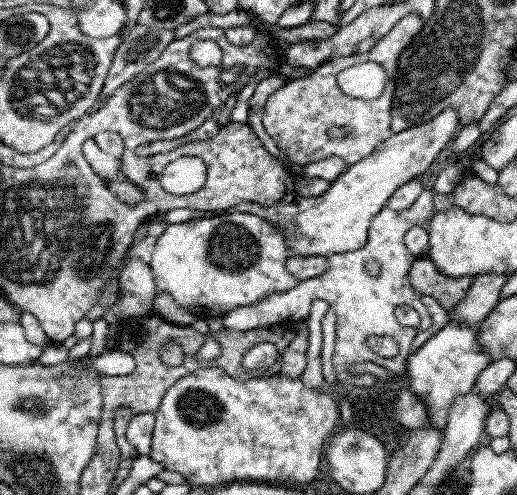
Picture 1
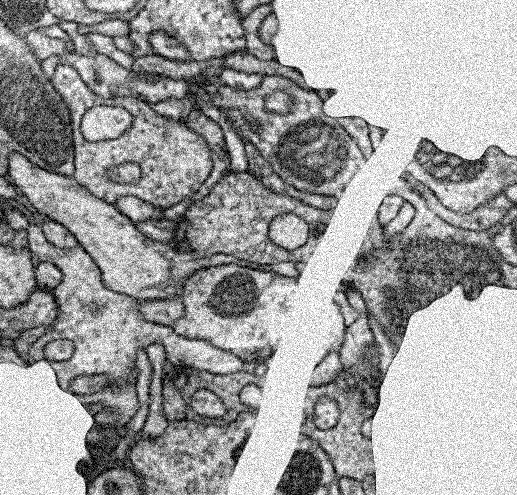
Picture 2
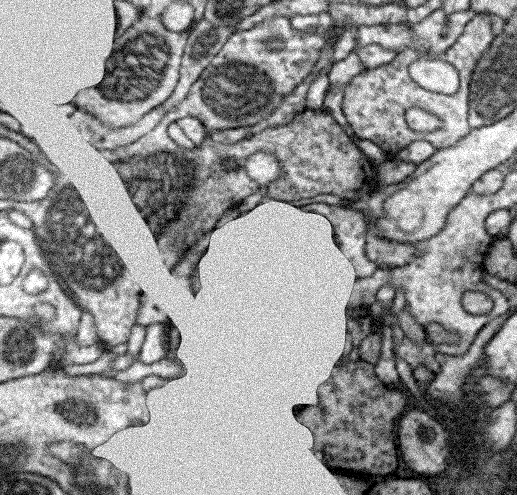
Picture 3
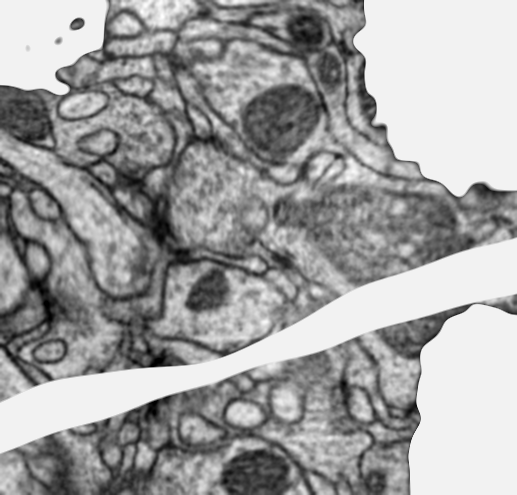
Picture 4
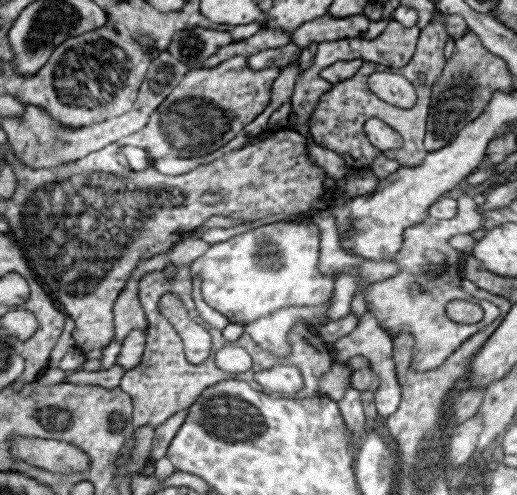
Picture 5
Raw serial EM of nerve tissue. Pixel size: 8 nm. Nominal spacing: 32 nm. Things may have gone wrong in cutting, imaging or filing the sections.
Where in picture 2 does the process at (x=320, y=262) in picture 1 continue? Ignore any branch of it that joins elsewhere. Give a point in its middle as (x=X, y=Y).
(x=163, y=312)

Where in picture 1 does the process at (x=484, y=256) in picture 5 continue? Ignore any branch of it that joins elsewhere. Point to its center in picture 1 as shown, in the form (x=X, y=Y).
(x=455, y=245)

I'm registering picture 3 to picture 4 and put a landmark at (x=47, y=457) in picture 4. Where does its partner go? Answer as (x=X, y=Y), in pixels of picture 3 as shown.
(x=495, y=377)

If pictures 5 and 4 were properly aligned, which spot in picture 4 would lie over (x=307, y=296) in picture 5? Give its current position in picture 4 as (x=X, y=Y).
(x=165, y=332)

